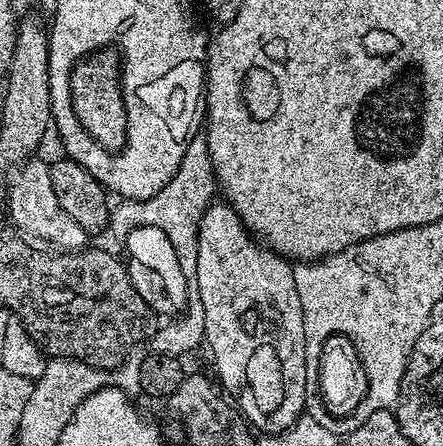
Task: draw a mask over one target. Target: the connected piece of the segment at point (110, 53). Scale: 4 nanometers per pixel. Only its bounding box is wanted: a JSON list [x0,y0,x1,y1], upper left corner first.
[70,47,126,151]

